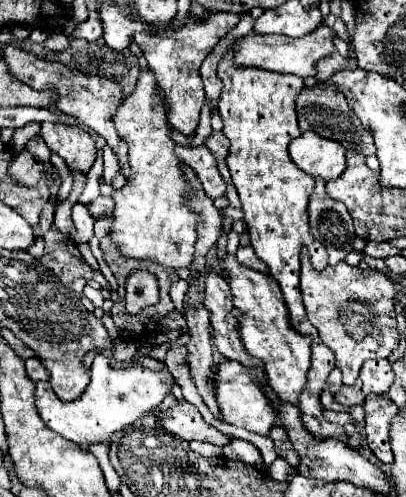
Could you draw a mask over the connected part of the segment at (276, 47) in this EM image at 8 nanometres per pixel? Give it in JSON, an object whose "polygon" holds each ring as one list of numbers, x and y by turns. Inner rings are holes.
{"polygon":[[322,25,316,31,308,33,306,37,292,39,284,35,246,35,234,43,236,49,236,65,254,65,260,69,270,69,278,73,292,73,298,77,316,77,316,63,336,53,334,41,338,39,336,31]]}

